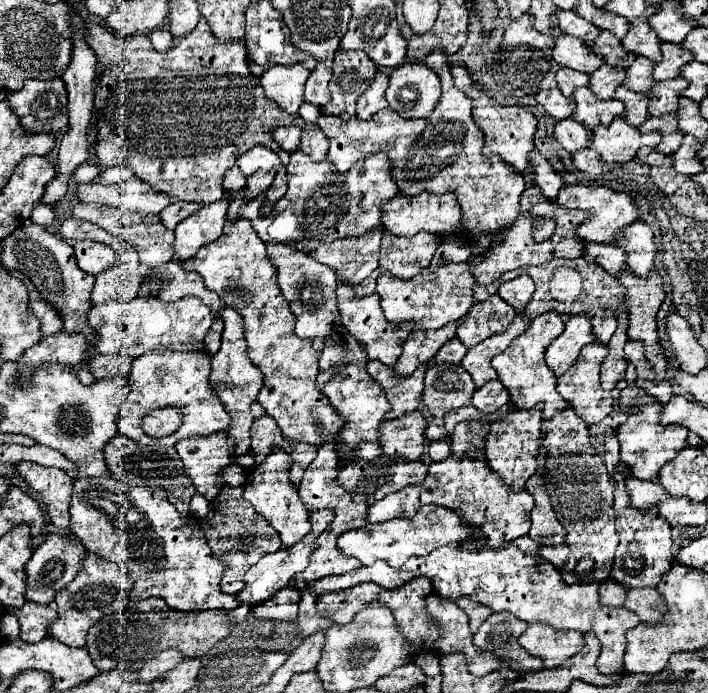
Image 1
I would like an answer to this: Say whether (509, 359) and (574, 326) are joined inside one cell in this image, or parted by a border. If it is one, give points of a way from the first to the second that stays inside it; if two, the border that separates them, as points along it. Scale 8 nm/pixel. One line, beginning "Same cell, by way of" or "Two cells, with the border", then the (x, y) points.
Two cells, with the border (558, 378), (547, 367), (545, 351), (551, 344), (551, 341), (563, 333), (565, 317)

